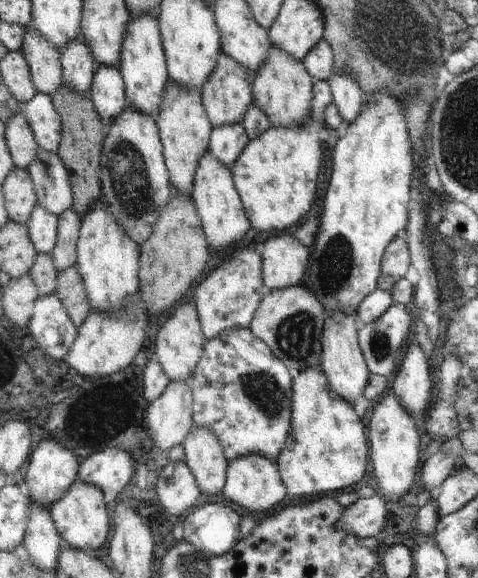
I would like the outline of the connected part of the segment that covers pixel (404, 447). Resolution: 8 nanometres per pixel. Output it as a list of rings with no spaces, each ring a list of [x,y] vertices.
[[[392,391],[381,397],[374,406],[369,425],[369,441],[372,447],[373,474],[379,485],[379,491],[386,500],[394,505],[402,503],[402,497],[414,486],[416,469],[420,465],[420,435],[416,419],[410,417],[406,407]]]

